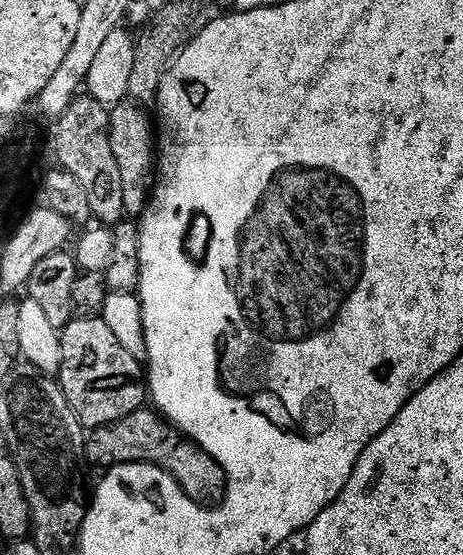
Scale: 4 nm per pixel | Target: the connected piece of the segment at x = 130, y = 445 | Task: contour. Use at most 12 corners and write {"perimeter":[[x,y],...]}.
{"perimeter":[[149,407],[92,430],[100,471],[165,469],[197,505],[216,507],[225,468]]}

